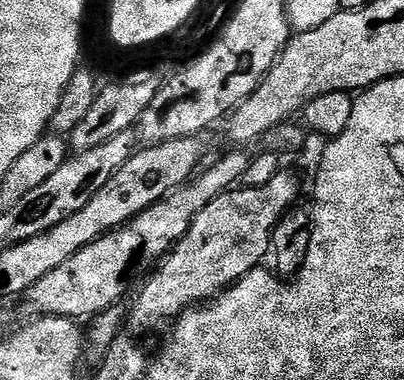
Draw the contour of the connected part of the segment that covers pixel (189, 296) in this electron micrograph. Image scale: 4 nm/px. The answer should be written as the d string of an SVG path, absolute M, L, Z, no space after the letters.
M283 168L275 175L274 179L262 186L246 186L234 188L220 194L187 228L187 232L177 241L176 246L163 258L160 264L148 275L149 280L145 287L137 294L133 302L133 310L128 311L127 322L130 327L137 330L157 330L160 326L168 327L171 320L183 310L202 305L211 298L235 285L240 278L247 276L247 272L258 269L264 258L271 254L272 236L276 226L289 210L298 205L297 197L301 194L301 182L289 171Z

